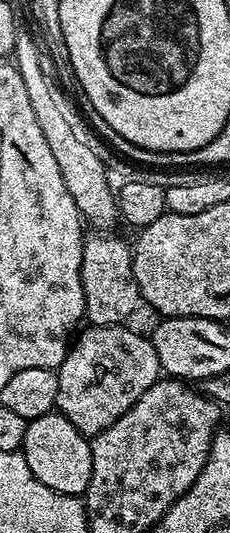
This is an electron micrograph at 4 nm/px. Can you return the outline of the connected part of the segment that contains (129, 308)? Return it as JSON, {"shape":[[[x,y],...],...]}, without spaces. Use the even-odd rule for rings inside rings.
{"shape":[[[115,234],[91,235],[84,239],[79,267],[85,320],[96,328],[113,328],[130,321],[127,319],[141,308],[137,278],[131,265],[132,245],[128,241],[126,244],[119,236],[111,236]]]}

